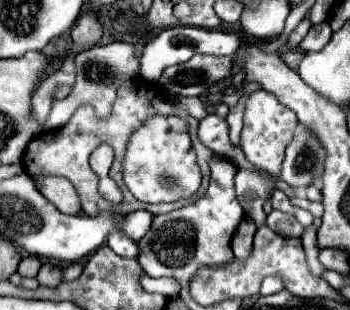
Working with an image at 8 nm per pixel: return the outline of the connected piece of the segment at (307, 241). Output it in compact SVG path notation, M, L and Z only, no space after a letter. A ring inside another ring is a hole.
M313 226L305 228L303 234L300 237L301 243L306 254L307 264L309 264L309 270L313 270L315 276L323 276L327 270L325 266L321 266L319 262L319 248L317 248L317 229Z

